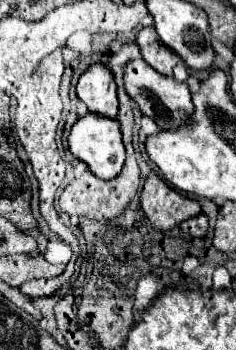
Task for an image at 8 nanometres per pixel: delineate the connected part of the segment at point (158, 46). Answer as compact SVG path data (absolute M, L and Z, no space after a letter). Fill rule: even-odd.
M153 26L143 28L137 34L137 44L141 48L143 60L151 68L155 68L163 76L173 76L173 68L175 68L175 64L181 58L171 48L167 48L165 44L161 44L161 40L159 40L159 36L157 36L157 32L155 32Z

